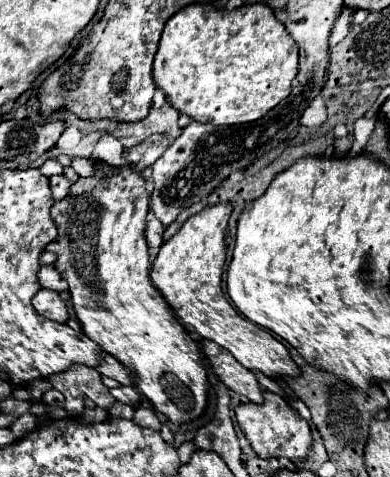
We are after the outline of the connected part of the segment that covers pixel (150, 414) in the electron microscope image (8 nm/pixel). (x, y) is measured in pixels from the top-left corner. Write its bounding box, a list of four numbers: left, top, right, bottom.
[133,406,162,431]

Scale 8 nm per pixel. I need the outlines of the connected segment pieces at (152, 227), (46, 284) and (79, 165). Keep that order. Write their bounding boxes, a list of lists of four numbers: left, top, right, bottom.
[[145,218,165,248],[39,266,67,292],[71,158,97,178]]

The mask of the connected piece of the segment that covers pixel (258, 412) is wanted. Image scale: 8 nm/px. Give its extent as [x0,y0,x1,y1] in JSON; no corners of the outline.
[235,392,311,460]

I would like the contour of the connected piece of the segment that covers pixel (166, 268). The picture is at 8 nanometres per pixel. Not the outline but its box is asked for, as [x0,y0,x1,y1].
[151,202,299,378]

